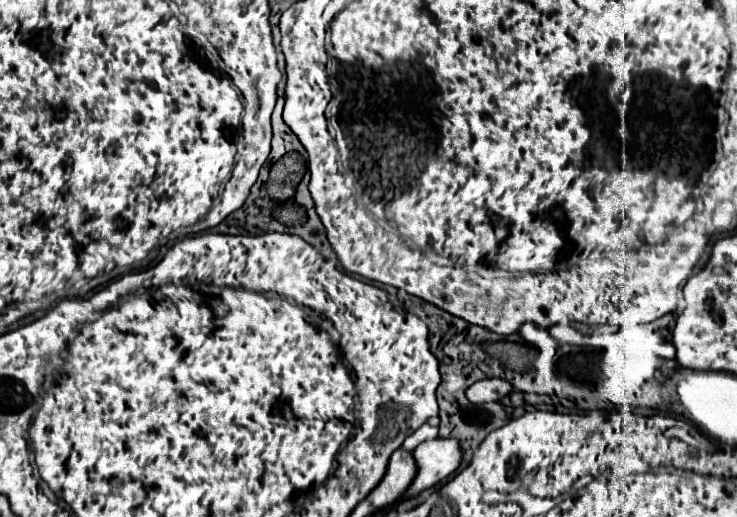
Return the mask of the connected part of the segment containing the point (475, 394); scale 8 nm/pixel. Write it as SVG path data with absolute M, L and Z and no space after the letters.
M486 378L472 384L466 390L466 396L474 404L484 404L484 402L498 402L500 398L508 396L512 390L514 390L512 384L502 378Z

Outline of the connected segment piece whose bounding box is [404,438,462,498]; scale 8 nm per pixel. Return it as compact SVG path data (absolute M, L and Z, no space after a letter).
M434 438L422 442L414 450L414 458L418 474L404 498L420 494L422 490L432 488L434 484L446 480L452 472L456 472L462 462L462 446L456 438Z

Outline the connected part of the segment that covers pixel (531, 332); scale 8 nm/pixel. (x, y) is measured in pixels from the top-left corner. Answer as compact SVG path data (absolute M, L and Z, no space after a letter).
M529 322L522 324L519 333L526 343L534 346L536 345L536 348L538 349L540 346L545 345L547 334L547 337L550 337L549 331L547 333L546 329L541 329Z

